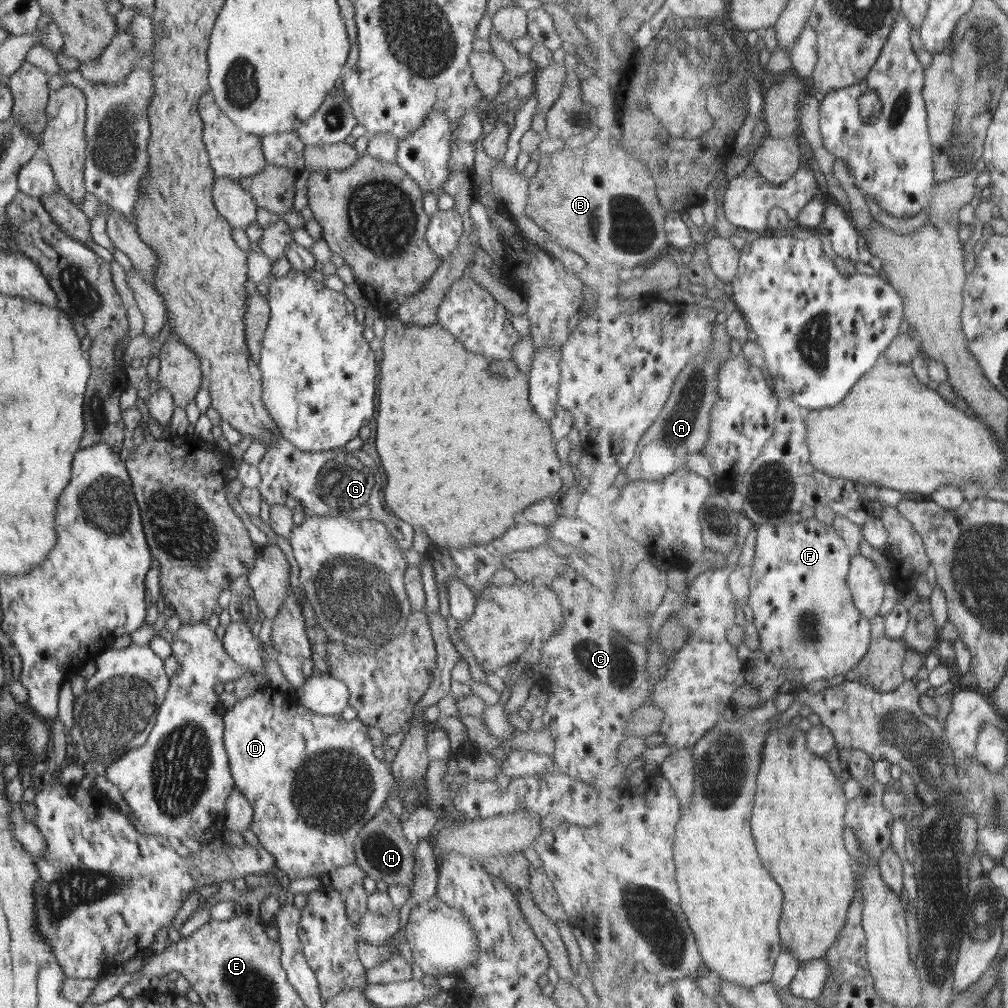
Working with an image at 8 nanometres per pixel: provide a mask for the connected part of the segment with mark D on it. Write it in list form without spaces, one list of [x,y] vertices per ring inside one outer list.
[[[267,686],[258,688],[255,694],[237,700],[232,710],[225,710],[223,721],[225,726],[223,743],[229,758],[230,774],[234,779],[235,788],[246,796],[254,812],[250,830],[256,834],[260,845],[276,857],[276,865],[280,871],[287,873],[286,876],[291,880],[320,876],[338,867],[355,864],[356,852],[354,850],[354,842],[362,826],[369,820],[372,820],[378,814],[378,810],[382,810],[382,806],[385,806],[386,800],[392,794],[394,794],[394,798],[398,798],[398,802],[406,802],[406,794],[410,794],[410,789],[402,788],[402,782],[392,775],[390,764],[374,756],[373,750],[375,745],[372,744],[373,742],[370,740],[367,732],[370,725],[364,724],[358,718],[346,720],[342,718],[341,714],[330,716],[316,714],[303,703],[292,702],[282,692]]]

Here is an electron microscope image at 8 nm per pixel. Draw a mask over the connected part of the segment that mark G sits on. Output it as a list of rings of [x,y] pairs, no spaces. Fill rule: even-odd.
[[[274,434],[257,467],[261,474],[260,496],[270,507],[282,504],[292,512],[304,512],[306,517],[378,520],[388,528],[402,550],[410,550],[413,548],[413,527],[388,512],[376,492],[382,468],[374,450],[374,446],[336,446],[325,452],[301,452],[284,437],[275,437]]]

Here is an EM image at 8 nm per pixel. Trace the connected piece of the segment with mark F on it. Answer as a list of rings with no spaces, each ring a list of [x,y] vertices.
[[[817,516],[800,522],[762,525],[752,579],[751,607],[755,622],[762,634],[762,649],[753,653],[755,677],[753,684],[766,700],[778,700],[787,692],[799,692],[817,680],[848,674],[868,656],[873,646],[873,619],[866,617],[856,605],[849,576],[853,567],[853,554],[844,536]]]

